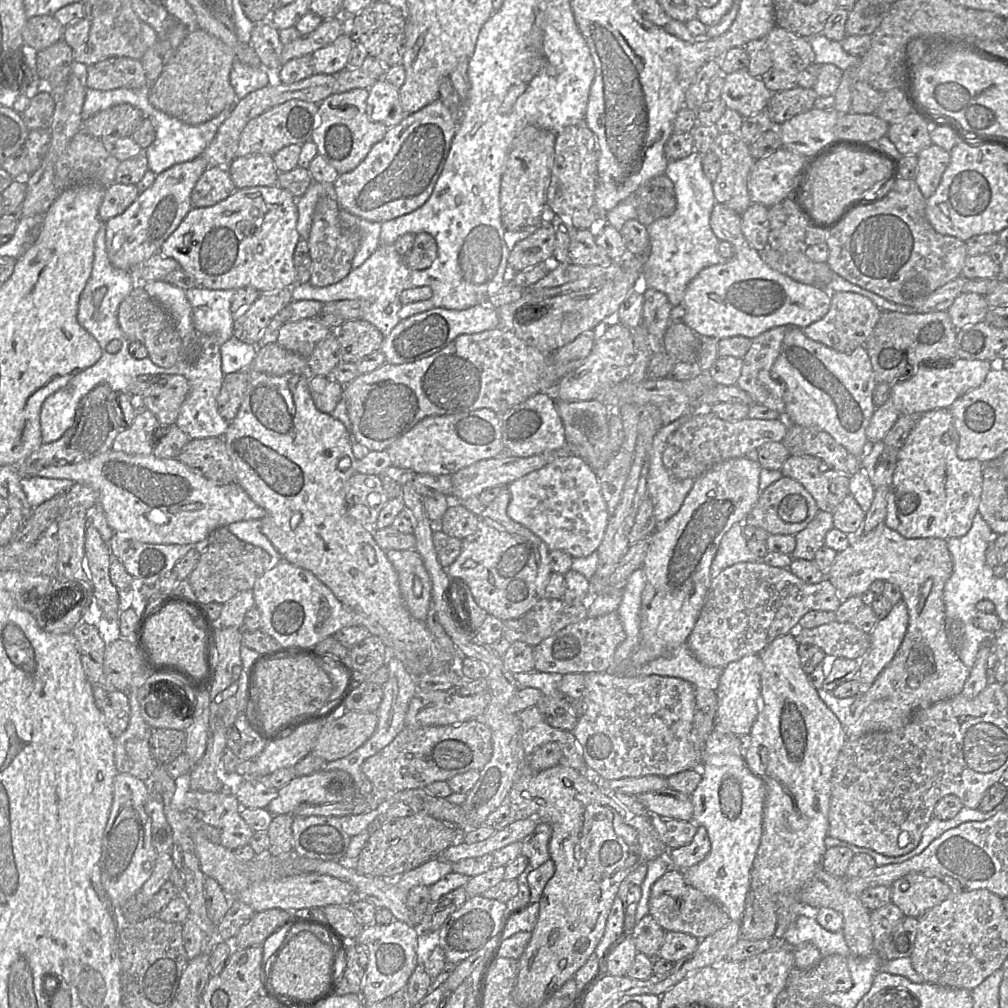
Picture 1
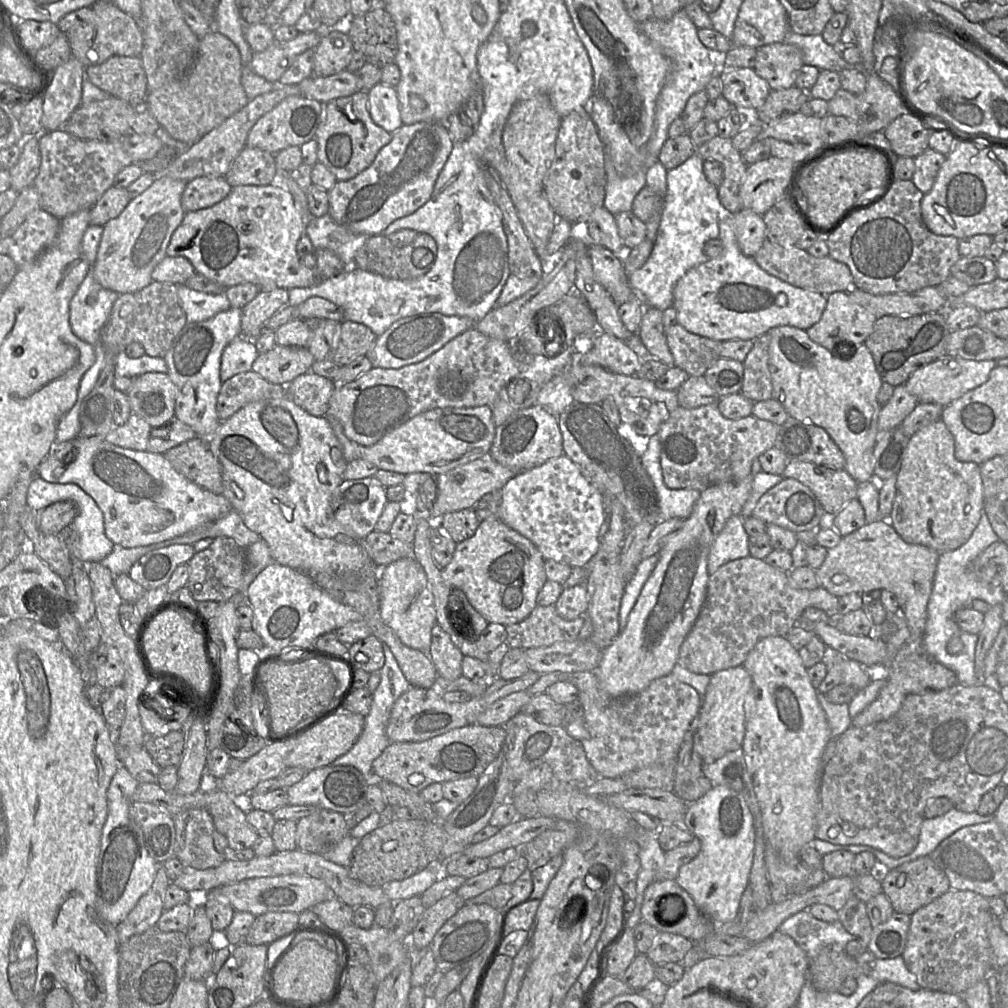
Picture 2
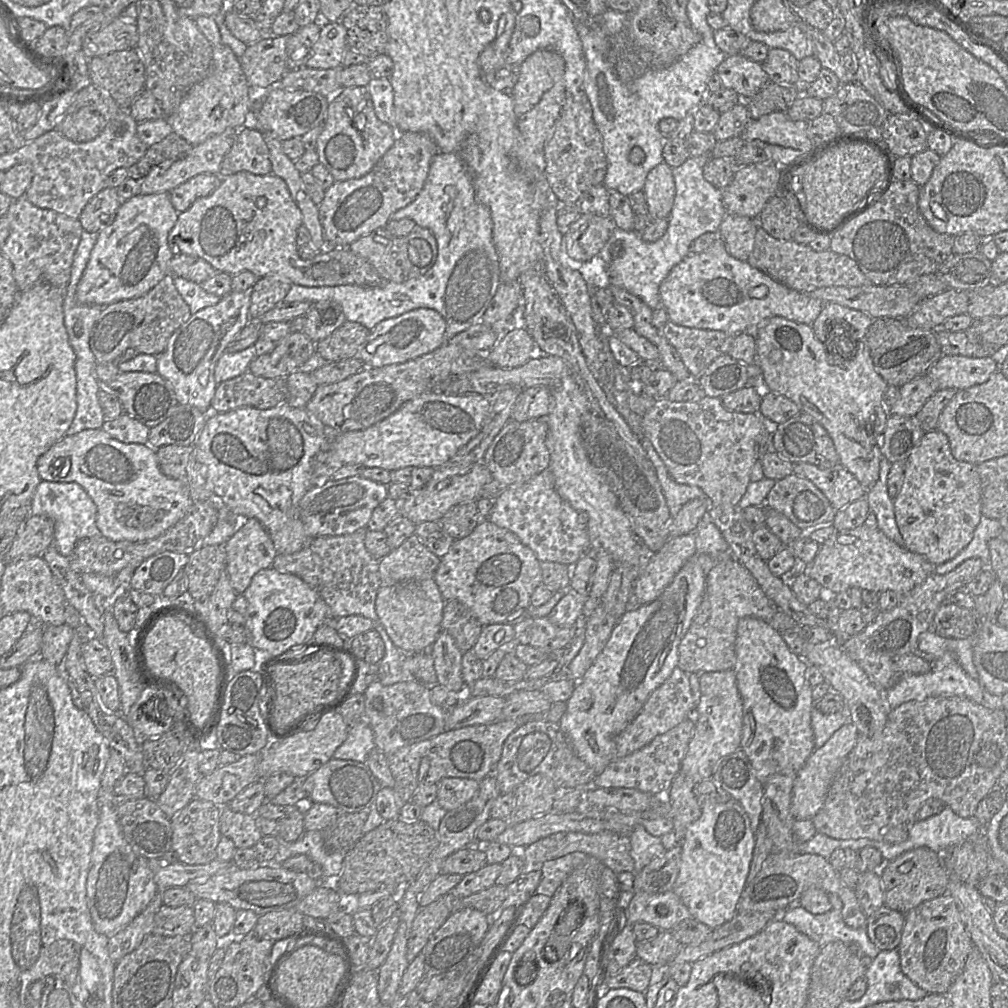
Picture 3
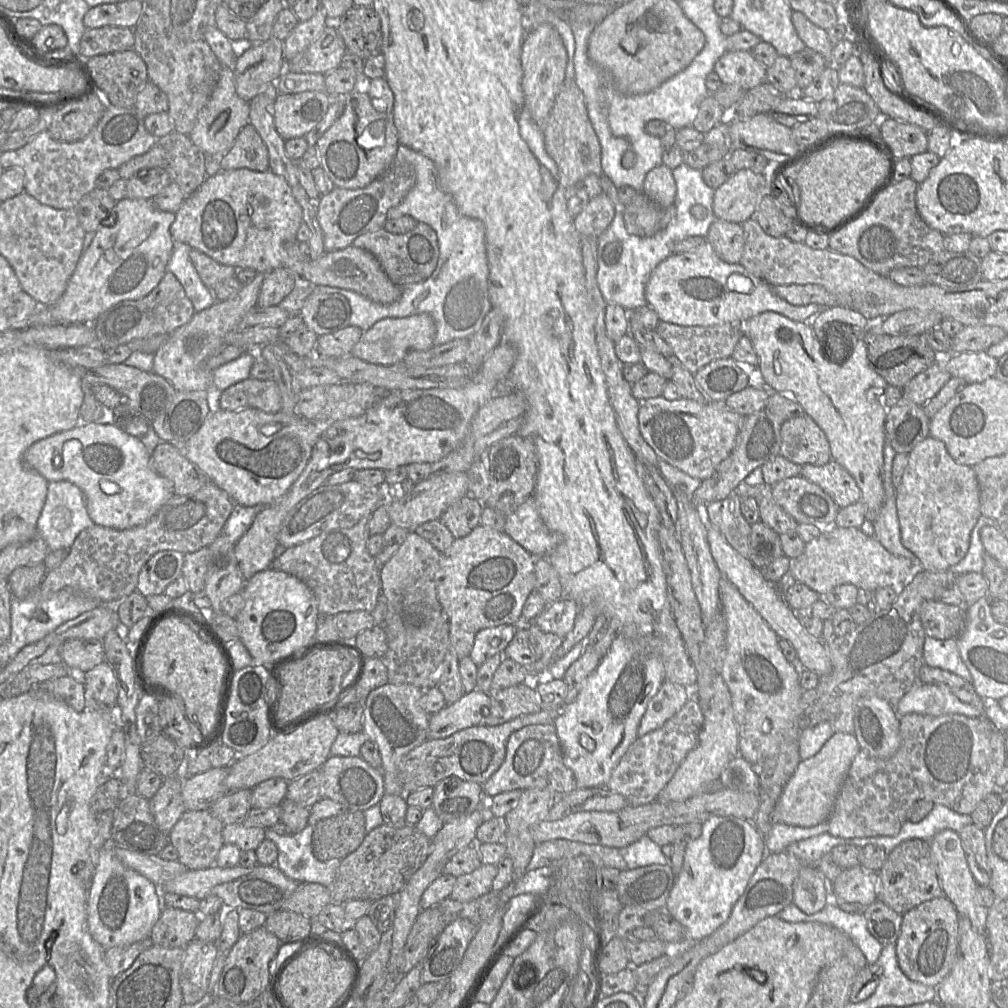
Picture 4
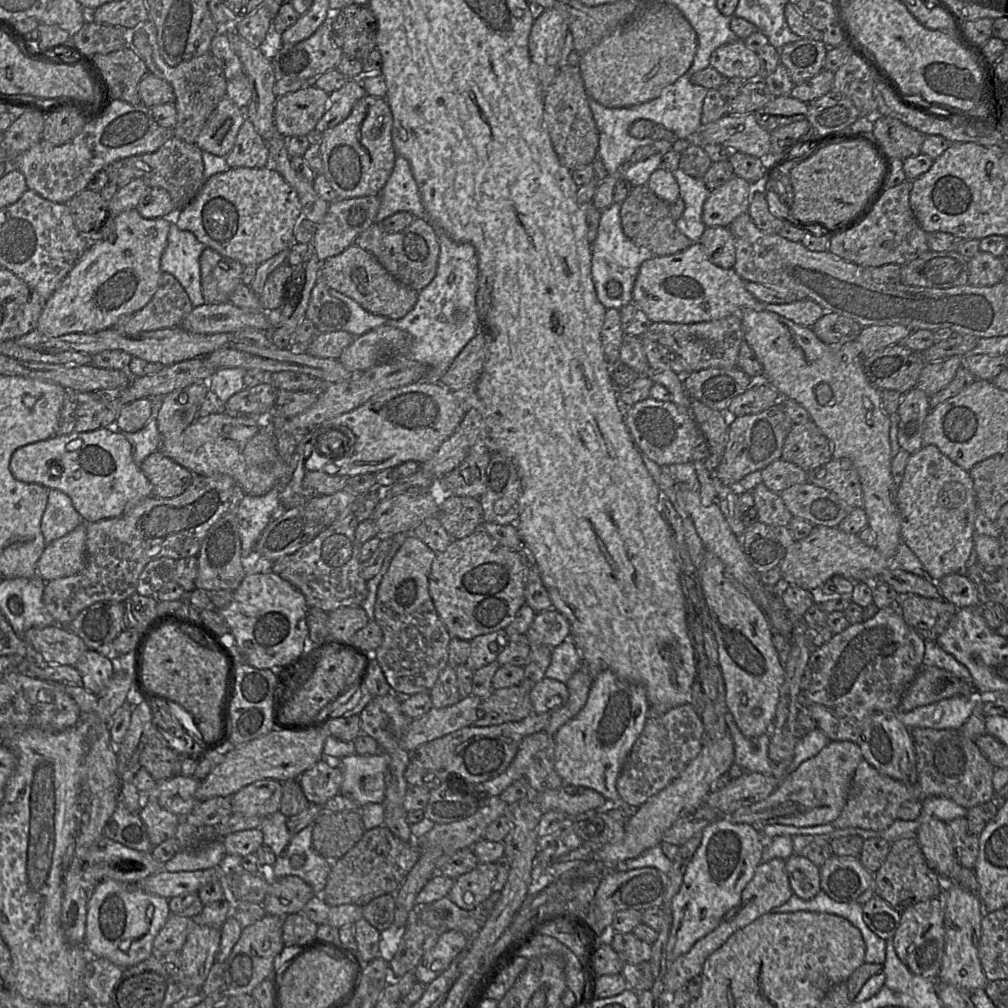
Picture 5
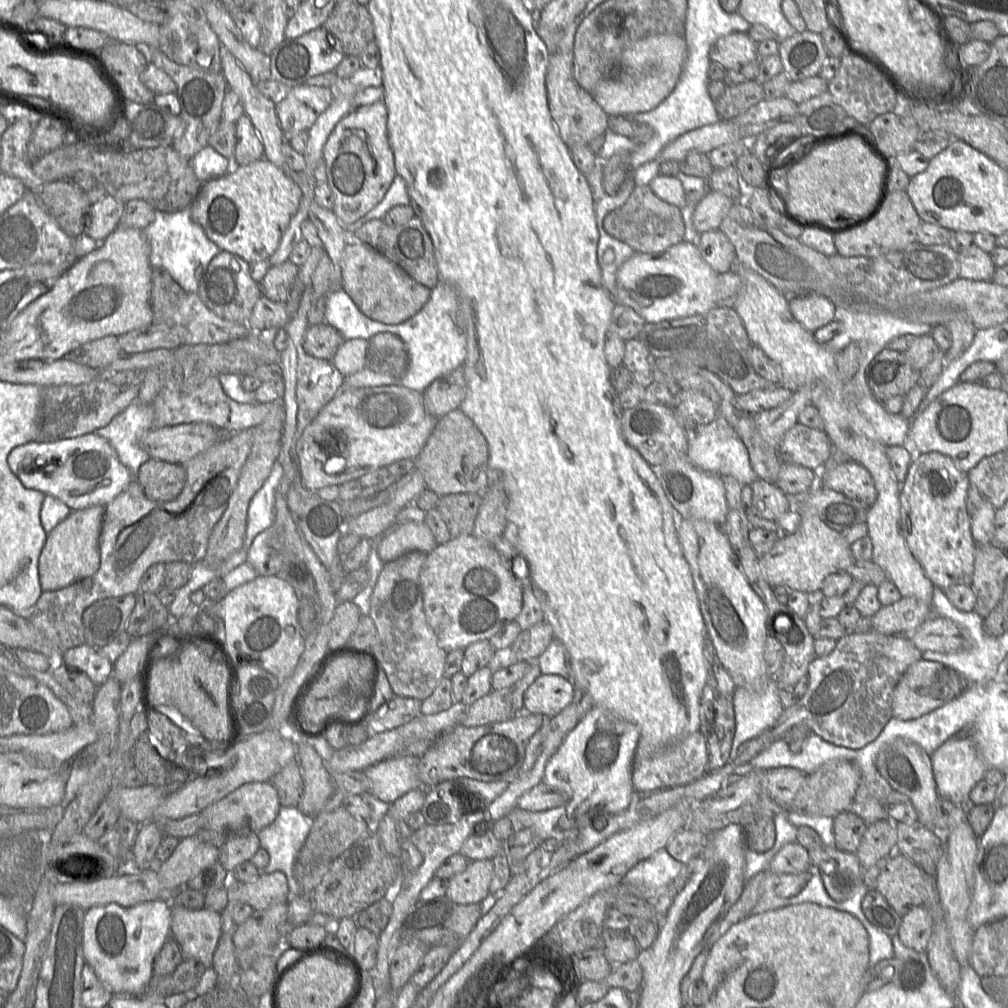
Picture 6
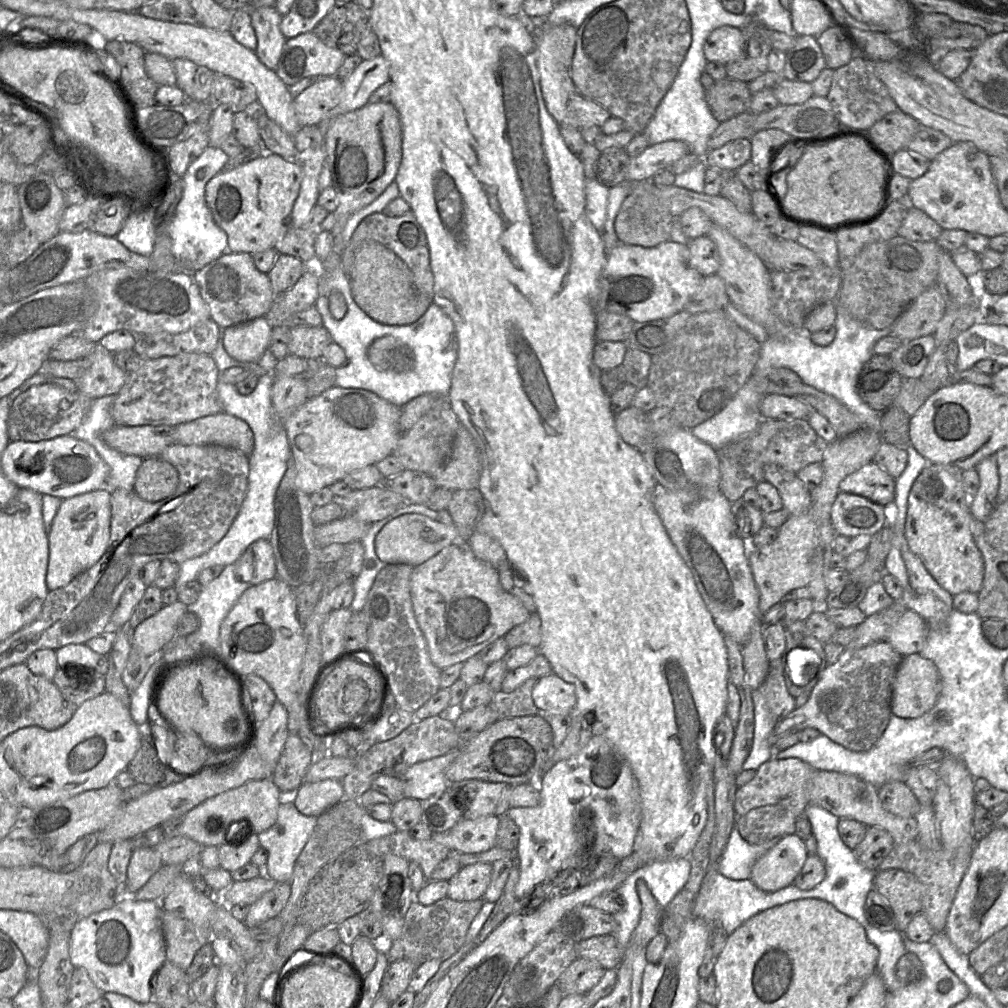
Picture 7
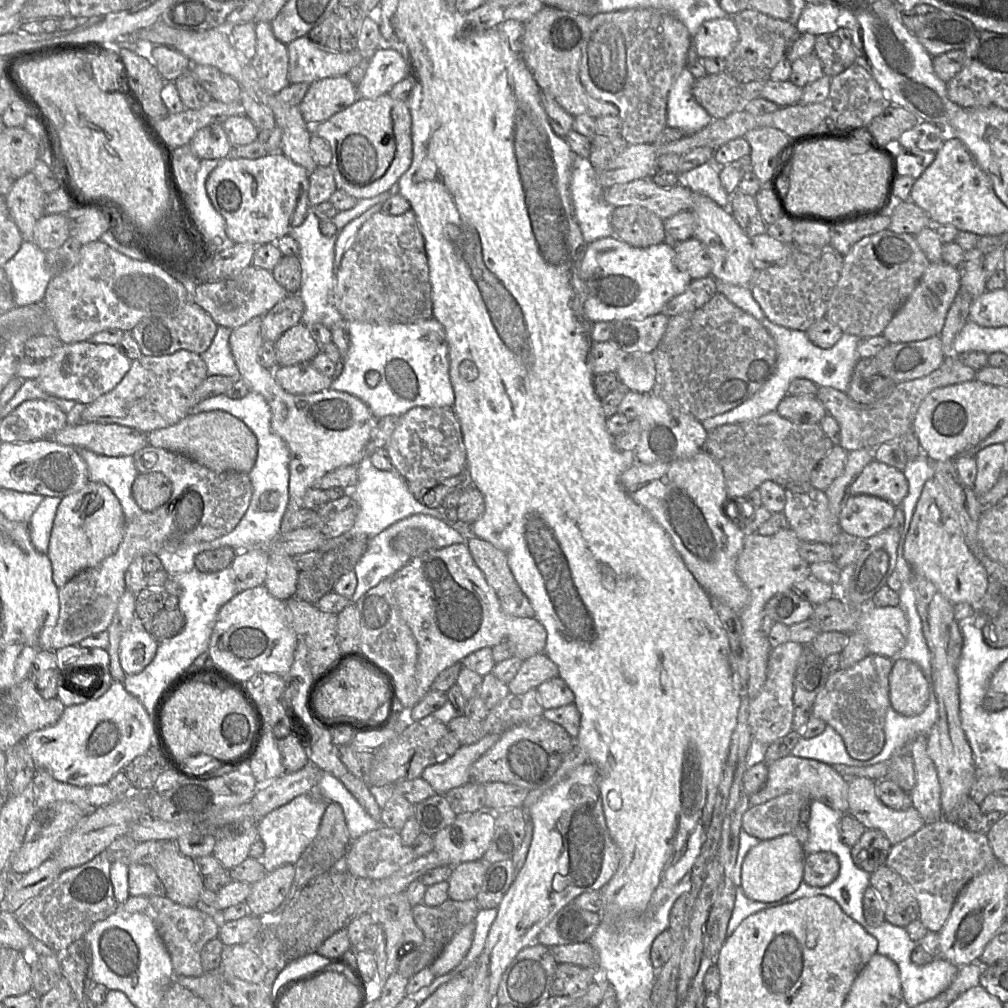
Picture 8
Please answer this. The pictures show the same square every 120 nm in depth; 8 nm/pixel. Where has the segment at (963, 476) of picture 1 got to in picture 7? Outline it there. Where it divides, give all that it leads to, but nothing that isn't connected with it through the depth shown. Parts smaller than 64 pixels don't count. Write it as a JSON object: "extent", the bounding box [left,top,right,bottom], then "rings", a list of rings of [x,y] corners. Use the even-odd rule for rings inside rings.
{"extent":[905,463,984,596],"rings":[[[929,463],[914,481],[908,496],[905,538],[909,549],[920,558],[937,583],[952,596],[961,592],[978,594],[984,578],[984,561],[970,527],[970,499],[963,486],[963,470],[953,465]]]}

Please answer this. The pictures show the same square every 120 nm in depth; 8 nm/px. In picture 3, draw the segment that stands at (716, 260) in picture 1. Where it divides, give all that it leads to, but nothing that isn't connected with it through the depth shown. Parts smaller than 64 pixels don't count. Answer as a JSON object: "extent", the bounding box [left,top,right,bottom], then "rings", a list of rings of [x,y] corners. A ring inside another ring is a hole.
{"extent":[599,157,727,310],"rings":[[[688,157],[680,166],[672,168],[674,202],[668,215],[667,229],[657,241],[645,242],[640,233],[615,227],[599,252],[606,265],[609,285],[625,289],[652,310],[661,306],[661,282],[670,270],[689,254],[692,241],[705,233],[718,233],[720,224],[727,215],[722,202],[722,191],[703,178],[703,162],[704,159]]]}

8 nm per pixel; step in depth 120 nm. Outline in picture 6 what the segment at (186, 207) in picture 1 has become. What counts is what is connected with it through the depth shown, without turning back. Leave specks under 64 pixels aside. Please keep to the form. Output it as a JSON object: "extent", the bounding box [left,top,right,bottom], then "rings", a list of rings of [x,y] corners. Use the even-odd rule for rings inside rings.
{"extent":[1,225,153,362],"rings":[[[118,225],[95,250],[78,259],[46,294],[31,302],[12,321],[5,331],[1,354],[19,362],[58,360],[86,342],[147,329],[153,320],[151,277],[150,246],[144,230]]]}

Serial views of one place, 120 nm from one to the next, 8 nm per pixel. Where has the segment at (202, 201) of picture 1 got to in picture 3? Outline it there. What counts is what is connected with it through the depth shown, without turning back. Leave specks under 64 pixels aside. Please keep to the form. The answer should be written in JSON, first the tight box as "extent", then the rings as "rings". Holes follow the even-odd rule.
{"extent":[169,174,221,213],"rings":[[[200,174],[169,191],[170,200],[178,213],[186,211],[198,198],[214,192],[221,183],[217,174]]]}

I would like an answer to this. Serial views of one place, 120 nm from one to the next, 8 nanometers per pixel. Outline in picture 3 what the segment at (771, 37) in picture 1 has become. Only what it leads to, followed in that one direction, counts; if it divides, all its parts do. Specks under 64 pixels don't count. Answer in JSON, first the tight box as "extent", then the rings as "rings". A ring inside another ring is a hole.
{"extent":[762,49,798,85],"rings":[[[769,49],[762,68],[771,83],[778,85],[795,85],[796,83],[798,60],[787,50]]]}

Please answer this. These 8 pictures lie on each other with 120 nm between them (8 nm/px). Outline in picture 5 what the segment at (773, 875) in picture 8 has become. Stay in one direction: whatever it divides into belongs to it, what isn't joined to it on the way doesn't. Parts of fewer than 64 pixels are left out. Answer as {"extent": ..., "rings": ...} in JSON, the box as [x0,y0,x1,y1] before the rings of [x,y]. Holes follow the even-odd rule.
{"extent":[785,854,821,900],"rings":[[[792,854],[785,860],[790,886],[795,895],[803,900],[814,898],[821,890],[820,869],[807,857]]]}

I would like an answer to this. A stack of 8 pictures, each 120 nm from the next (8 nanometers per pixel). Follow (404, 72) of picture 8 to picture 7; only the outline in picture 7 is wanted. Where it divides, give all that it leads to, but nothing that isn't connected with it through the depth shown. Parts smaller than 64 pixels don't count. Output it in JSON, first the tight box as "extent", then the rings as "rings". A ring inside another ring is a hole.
{"extent":[318,54,389,138],"rings":[[[381,54],[373,59],[363,60],[350,76],[342,80],[340,102],[318,125],[324,138],[329,126],[337,117],[367,105],[371,94],[387,82],[389,82],[389,66]]]}

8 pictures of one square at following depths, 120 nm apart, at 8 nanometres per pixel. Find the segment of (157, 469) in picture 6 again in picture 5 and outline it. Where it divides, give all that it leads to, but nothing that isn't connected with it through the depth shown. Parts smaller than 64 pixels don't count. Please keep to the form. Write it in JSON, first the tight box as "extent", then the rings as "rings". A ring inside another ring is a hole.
{"extent":[140,449,194,498],"rings":[[[159,449],[140,464],[140,469],[153,486],[153,495],[173,498],[182,494],[193,482],[194,473],[165,456]]]}

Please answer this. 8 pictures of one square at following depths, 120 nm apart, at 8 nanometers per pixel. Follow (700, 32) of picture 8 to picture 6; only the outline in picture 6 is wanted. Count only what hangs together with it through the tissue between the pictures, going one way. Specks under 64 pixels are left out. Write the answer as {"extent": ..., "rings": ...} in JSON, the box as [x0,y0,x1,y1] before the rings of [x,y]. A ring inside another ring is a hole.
{"extent":[708,32,758,70],"rings":[[[732,32],[715,40],[708,52],[711,62],[728,70],[758,60],[755,43],[747,33]]]}

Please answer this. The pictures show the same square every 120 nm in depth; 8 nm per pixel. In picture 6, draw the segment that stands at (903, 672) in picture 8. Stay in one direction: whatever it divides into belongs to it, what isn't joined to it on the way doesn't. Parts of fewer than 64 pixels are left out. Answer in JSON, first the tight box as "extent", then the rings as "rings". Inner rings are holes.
{"extent":[893,659,970,720],"rings":[[[919,659],[902,675],[893,692],[893,715],[901,720],[917,719],[958,698],[970,687],[960,672],[942,663]]]}

